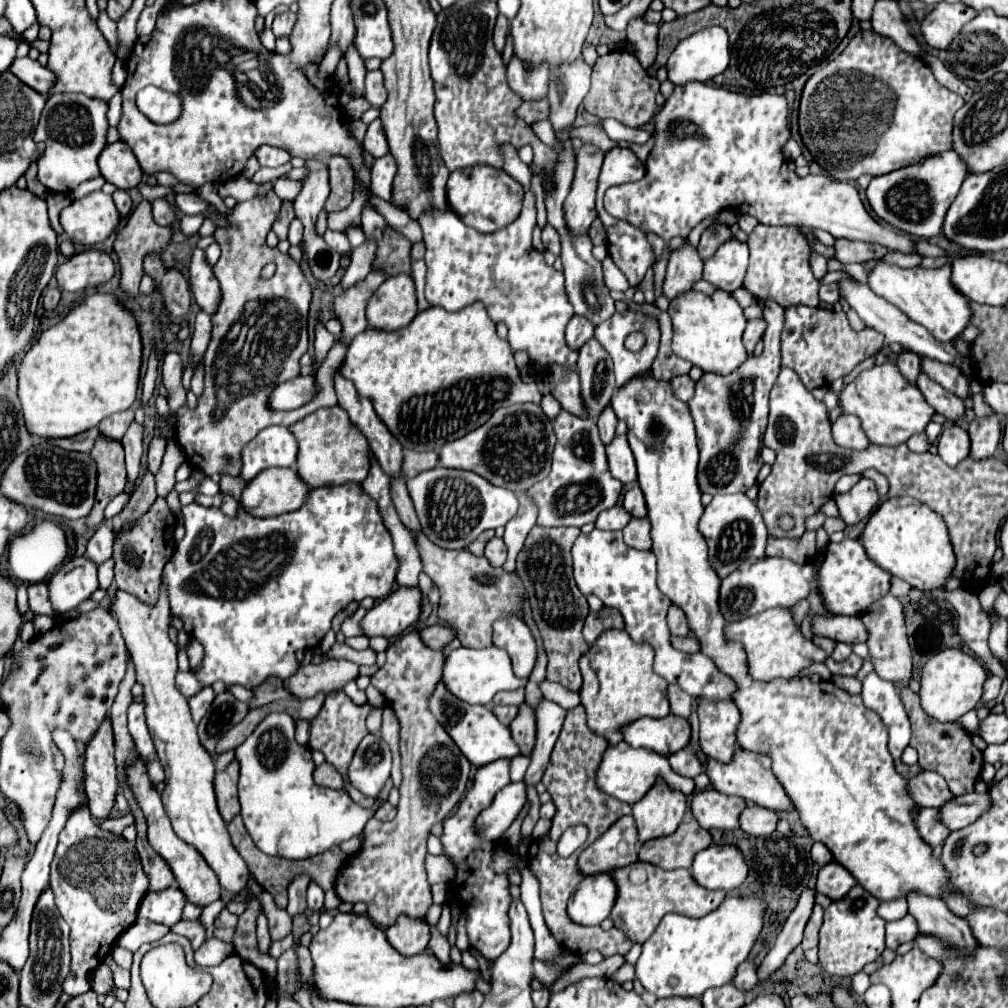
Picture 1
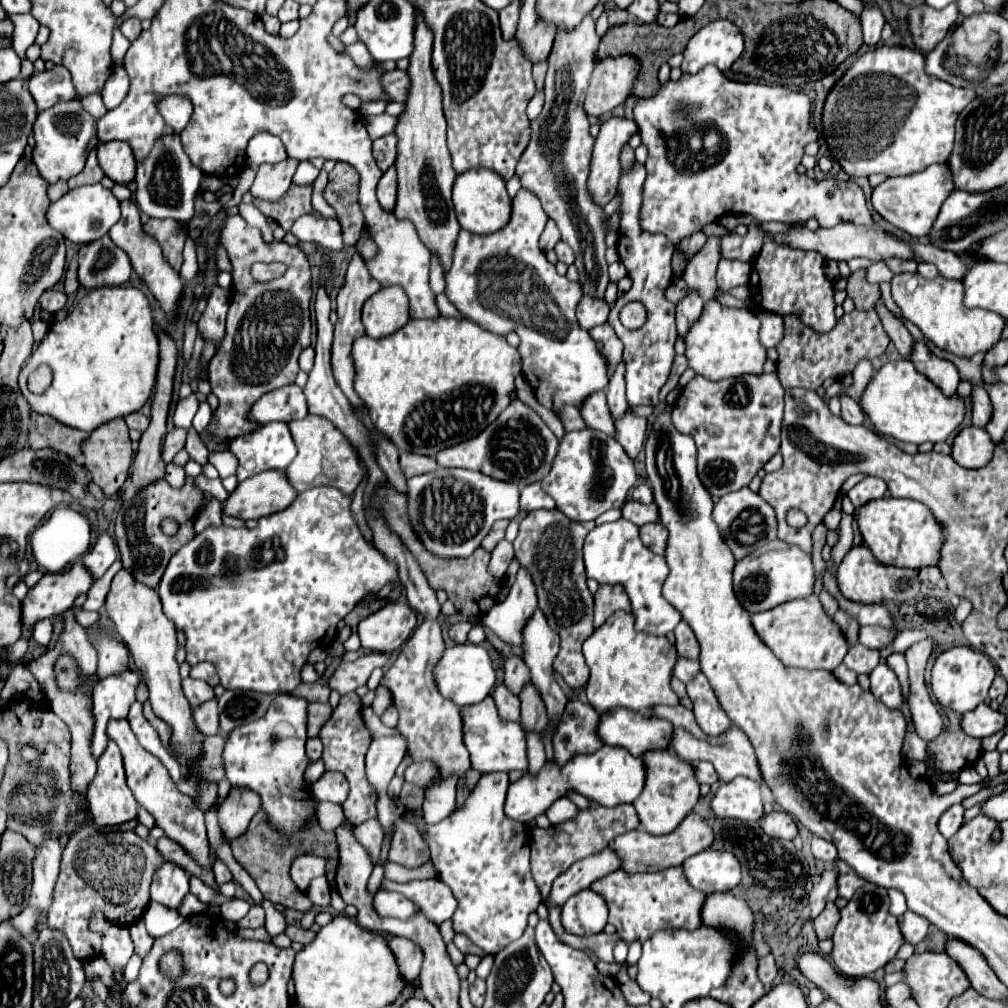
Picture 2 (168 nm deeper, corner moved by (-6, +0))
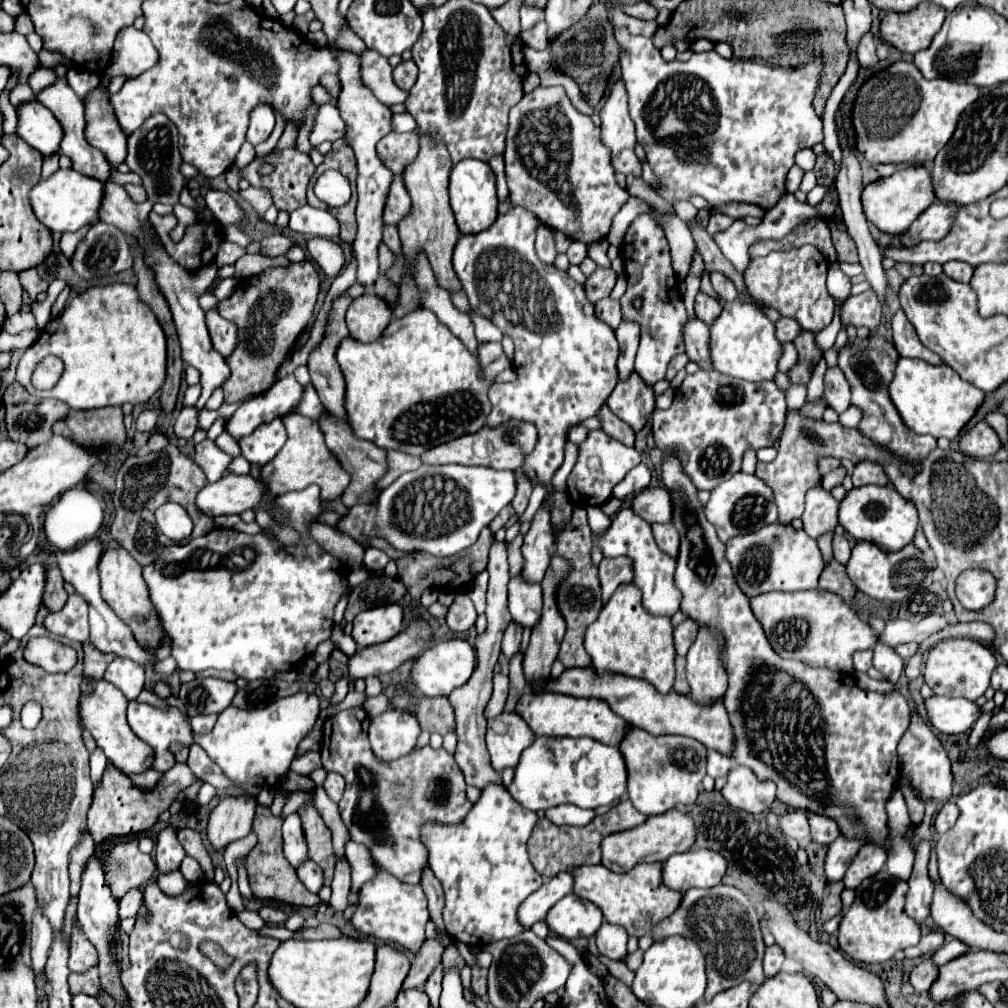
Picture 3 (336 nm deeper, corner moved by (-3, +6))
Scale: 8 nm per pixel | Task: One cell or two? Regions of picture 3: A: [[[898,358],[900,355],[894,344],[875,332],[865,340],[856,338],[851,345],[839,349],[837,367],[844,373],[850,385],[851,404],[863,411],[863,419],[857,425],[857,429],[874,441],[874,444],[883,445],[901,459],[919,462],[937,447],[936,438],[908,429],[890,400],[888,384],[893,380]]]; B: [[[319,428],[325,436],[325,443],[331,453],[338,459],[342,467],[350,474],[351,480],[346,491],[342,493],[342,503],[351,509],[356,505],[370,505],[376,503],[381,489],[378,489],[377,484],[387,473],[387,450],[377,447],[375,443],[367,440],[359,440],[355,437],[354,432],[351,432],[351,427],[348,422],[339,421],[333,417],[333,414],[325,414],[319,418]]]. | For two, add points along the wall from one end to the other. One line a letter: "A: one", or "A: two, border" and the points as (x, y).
A: one
B: one

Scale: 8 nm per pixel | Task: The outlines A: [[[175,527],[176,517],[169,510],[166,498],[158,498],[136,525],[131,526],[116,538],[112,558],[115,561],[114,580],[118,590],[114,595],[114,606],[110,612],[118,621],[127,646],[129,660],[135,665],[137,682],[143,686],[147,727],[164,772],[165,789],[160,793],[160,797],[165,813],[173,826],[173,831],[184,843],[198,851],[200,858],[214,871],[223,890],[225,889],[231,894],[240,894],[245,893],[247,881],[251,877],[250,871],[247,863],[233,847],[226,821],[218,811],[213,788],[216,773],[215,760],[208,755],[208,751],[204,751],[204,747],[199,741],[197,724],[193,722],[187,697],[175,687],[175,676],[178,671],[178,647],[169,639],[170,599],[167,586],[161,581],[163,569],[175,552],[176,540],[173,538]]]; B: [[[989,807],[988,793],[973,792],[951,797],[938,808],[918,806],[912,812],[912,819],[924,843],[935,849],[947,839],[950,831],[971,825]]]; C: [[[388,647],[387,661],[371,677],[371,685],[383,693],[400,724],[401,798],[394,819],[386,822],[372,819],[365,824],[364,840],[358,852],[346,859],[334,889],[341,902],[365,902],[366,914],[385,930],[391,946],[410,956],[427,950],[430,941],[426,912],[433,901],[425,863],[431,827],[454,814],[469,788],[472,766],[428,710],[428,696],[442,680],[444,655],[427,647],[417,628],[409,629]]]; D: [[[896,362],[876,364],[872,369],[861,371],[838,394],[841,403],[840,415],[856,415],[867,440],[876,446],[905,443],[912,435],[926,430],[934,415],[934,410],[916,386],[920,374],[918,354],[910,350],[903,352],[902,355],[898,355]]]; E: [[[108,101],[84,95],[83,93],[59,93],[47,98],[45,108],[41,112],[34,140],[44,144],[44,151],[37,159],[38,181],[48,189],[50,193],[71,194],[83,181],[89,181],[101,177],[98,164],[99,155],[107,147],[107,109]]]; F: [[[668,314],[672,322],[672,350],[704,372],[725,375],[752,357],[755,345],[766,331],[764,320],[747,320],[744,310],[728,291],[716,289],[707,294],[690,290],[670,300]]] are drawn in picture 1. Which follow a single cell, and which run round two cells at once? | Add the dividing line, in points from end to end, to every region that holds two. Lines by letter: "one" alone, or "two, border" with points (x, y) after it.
A: two, border (161, 581), (159, 583), (158, 598), (153, 606), (140, 601), (132, 594), (118, 590)
B: two, border (938, 808), (939, 820), (950, 830)
C: two, border (425, 918), (401, 913), (384, 929)
D: two, border (896, 363), (900, 374), (908, 382), (915, 385)
E: one
F: two, border (748, 320), (742, 332), (741, 341), (749, 356)

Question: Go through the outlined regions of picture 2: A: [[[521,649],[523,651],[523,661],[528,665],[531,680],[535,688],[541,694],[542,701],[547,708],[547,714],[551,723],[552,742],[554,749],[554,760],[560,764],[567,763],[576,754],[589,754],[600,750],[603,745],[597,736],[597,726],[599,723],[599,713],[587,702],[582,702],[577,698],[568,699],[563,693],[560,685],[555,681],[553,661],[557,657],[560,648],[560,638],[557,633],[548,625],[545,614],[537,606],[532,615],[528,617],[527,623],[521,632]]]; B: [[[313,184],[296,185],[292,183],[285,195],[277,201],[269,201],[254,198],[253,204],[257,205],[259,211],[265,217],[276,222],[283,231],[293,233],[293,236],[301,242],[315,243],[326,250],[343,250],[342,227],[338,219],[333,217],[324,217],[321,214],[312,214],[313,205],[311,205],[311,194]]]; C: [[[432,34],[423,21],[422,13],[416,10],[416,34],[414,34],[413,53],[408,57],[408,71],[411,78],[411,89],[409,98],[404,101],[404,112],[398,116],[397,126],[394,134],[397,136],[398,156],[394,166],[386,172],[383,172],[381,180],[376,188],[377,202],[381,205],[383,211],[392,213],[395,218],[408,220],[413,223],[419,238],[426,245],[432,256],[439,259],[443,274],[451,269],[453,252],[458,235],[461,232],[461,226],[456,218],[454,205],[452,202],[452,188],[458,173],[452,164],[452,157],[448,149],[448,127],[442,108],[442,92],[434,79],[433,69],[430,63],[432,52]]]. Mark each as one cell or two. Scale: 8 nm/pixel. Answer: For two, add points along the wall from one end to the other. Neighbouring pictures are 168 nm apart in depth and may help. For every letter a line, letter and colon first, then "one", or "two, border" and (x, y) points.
A: two, border (568, 699), (560, 716), (552, 733)
B: two, border (310, 213), (300, 216), (290, 226), (290, 231)
C: two, border (395, 166), (397, 192), (393, 211)

